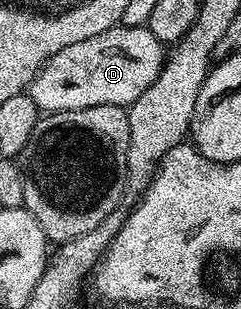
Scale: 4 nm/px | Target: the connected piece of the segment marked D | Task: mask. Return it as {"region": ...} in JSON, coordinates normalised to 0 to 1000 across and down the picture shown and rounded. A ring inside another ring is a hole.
{"region":[[[494,74],[448,100],[415,100],[415,113],[382,113],[382,126],[349,126],[349,139],[299,139],[299,152],[232,165],[232,178],[191,197],[187,217],[124,262],[116,307],[178,369],[278,366],[419,340],[535,346],[552,327],[581,320],[581,307],[598,307],[689,207],[693,162],[672,159],[672,133],[651,117],[672,123],[635,91],[598,81],[531,87]]]}

